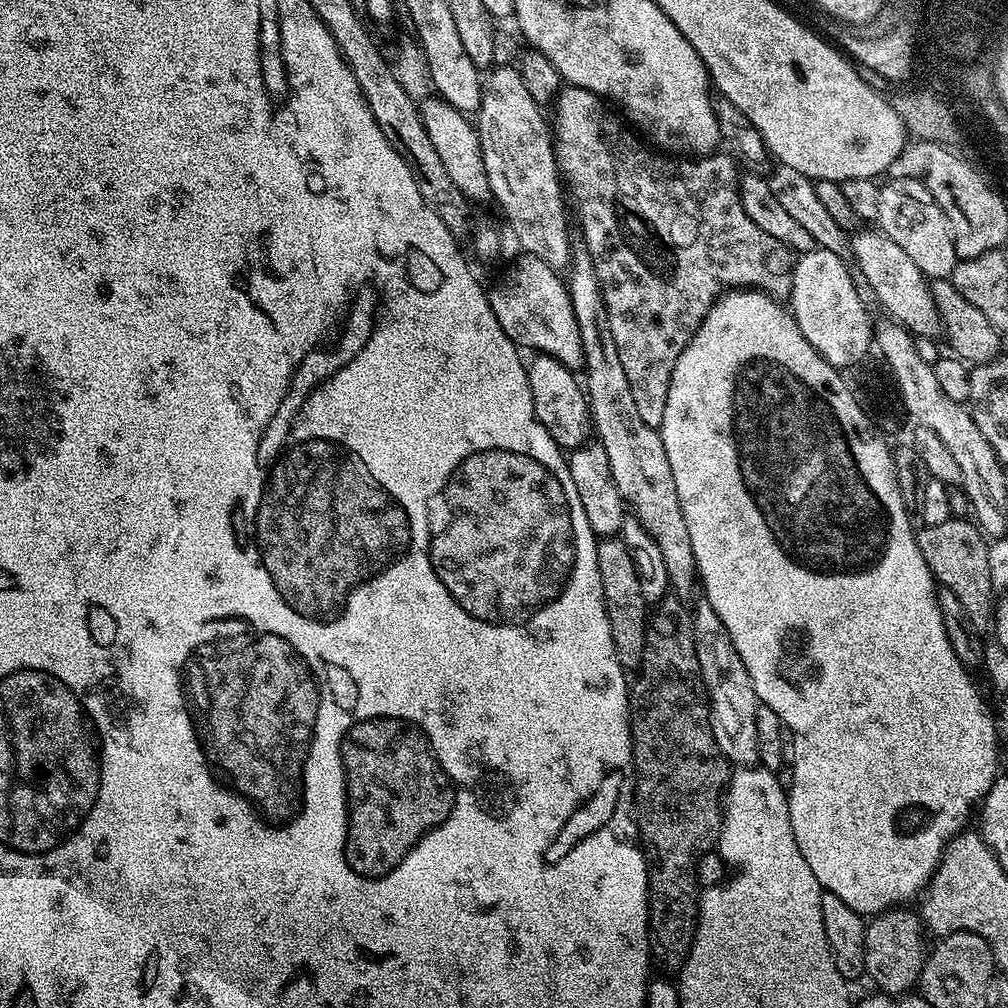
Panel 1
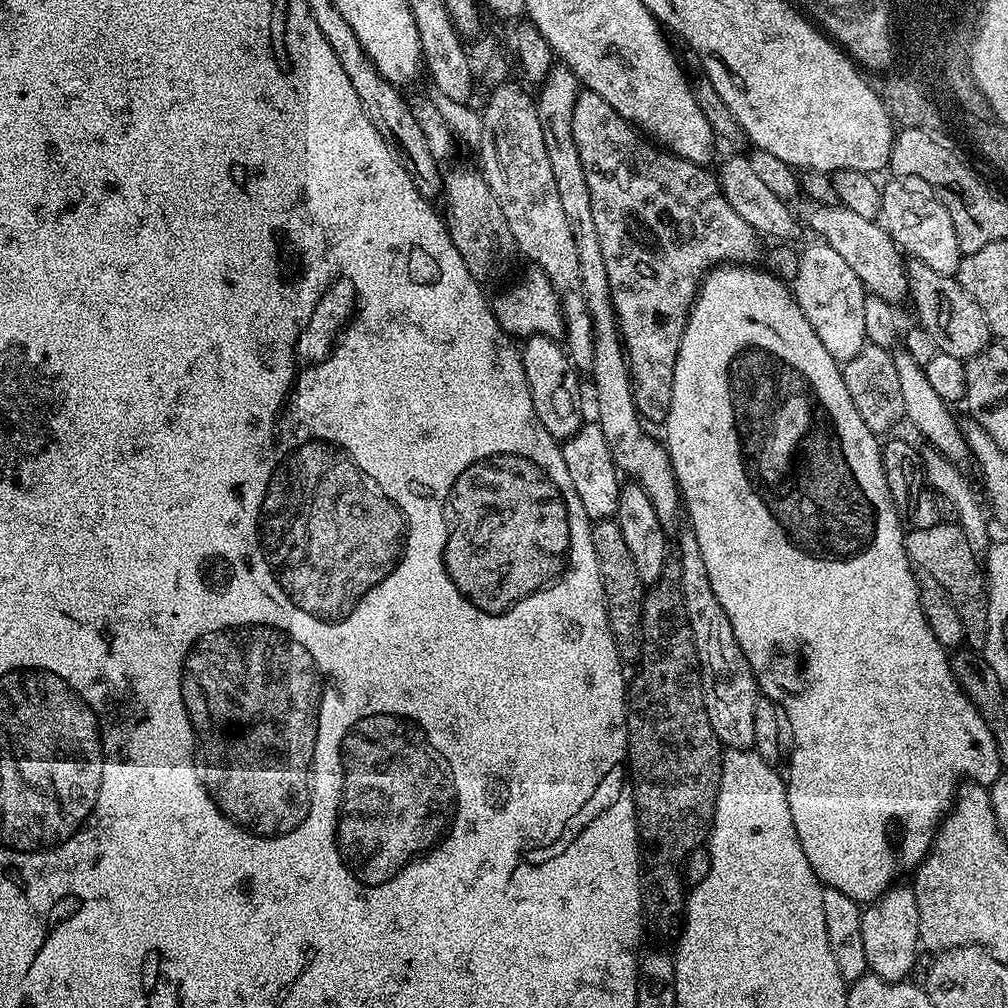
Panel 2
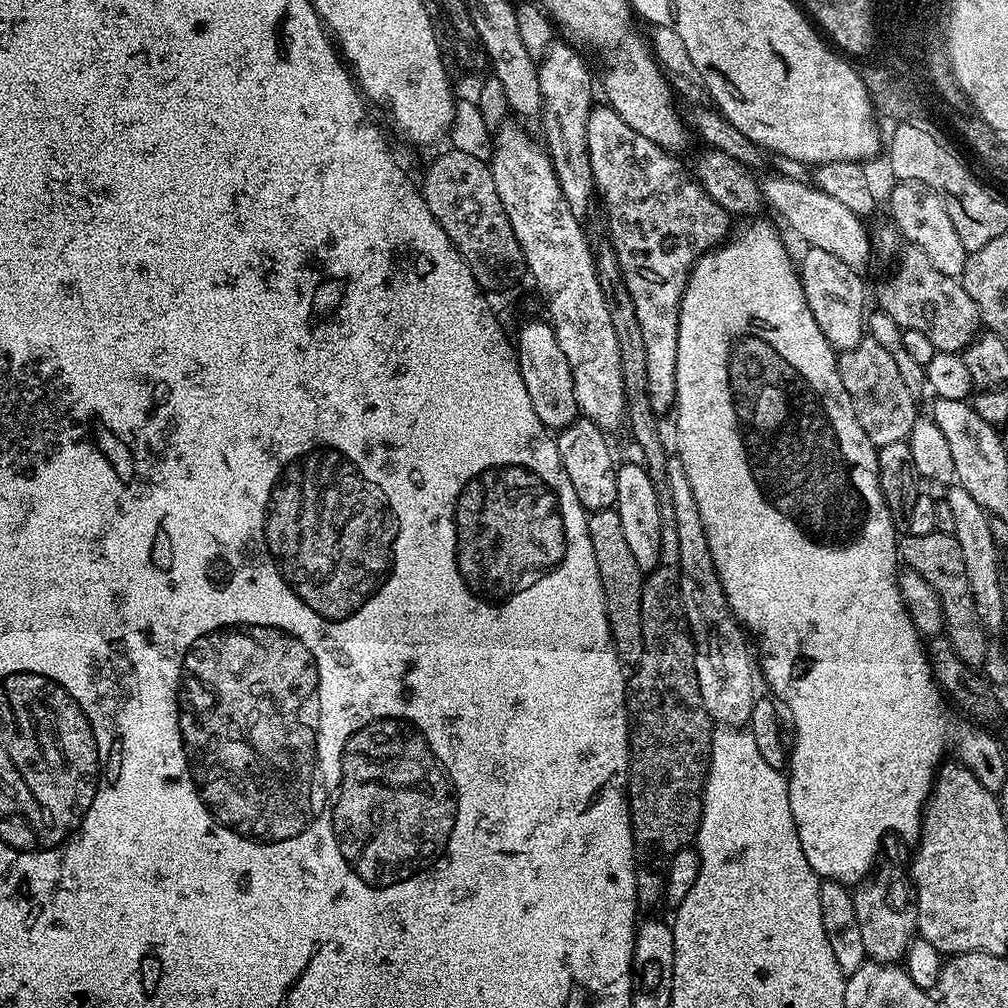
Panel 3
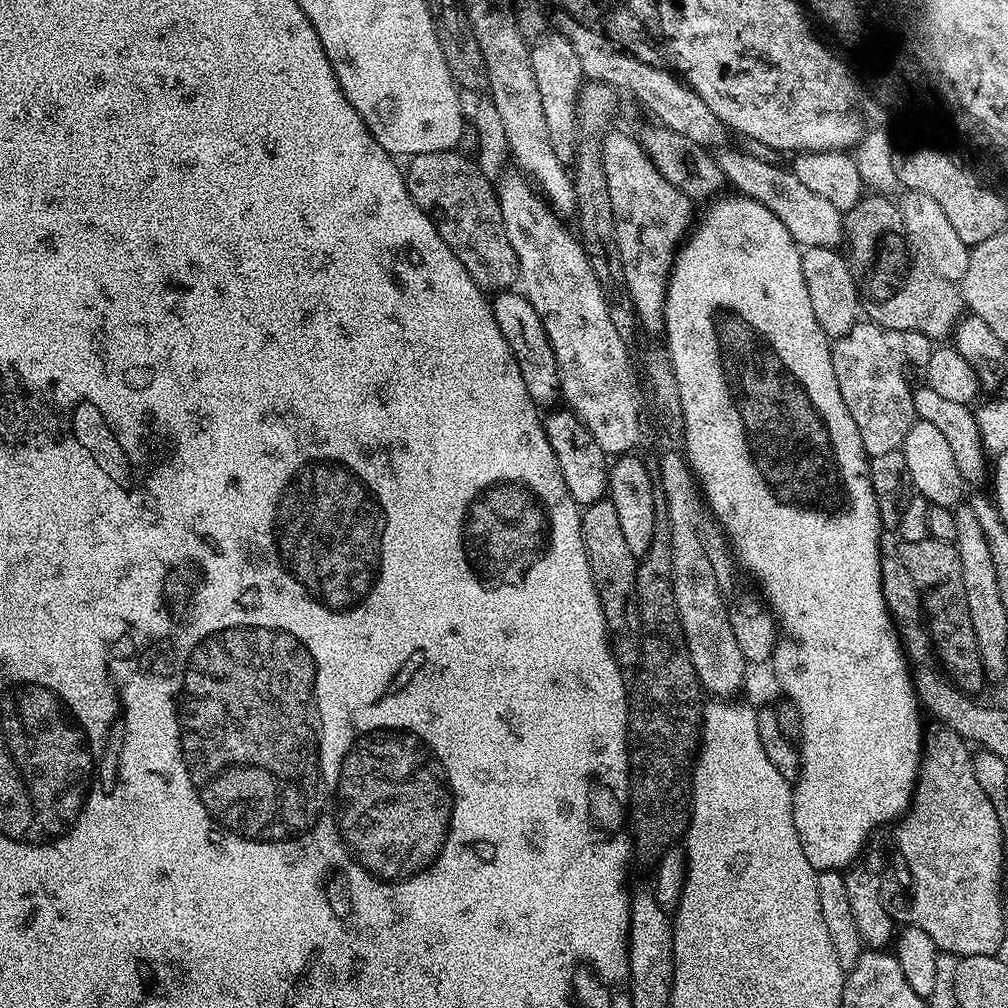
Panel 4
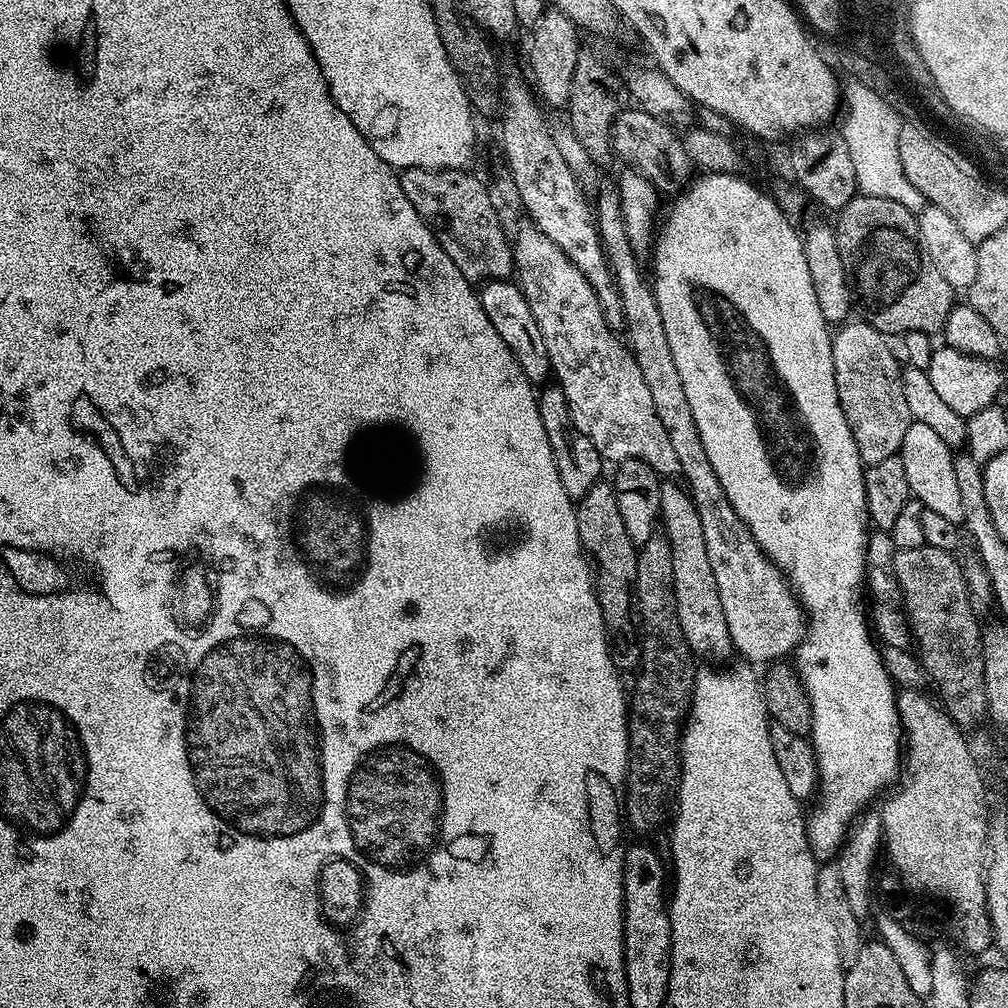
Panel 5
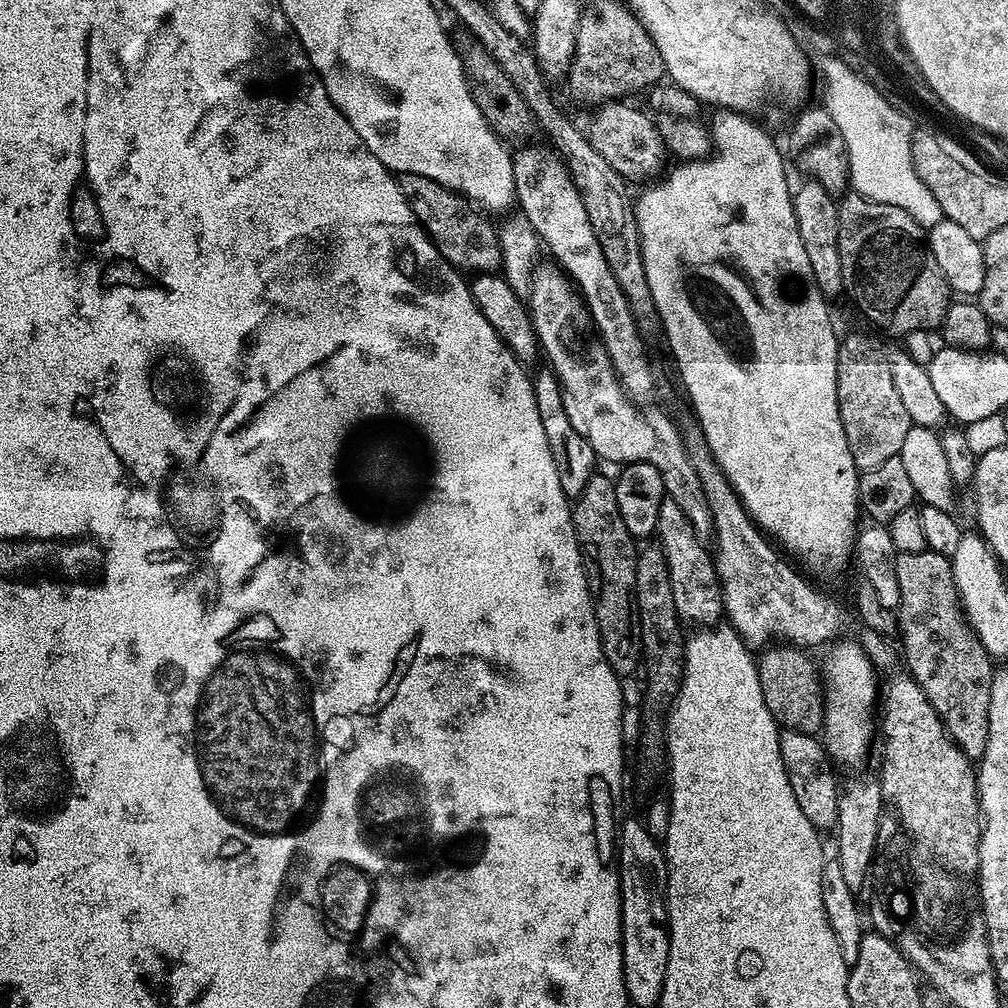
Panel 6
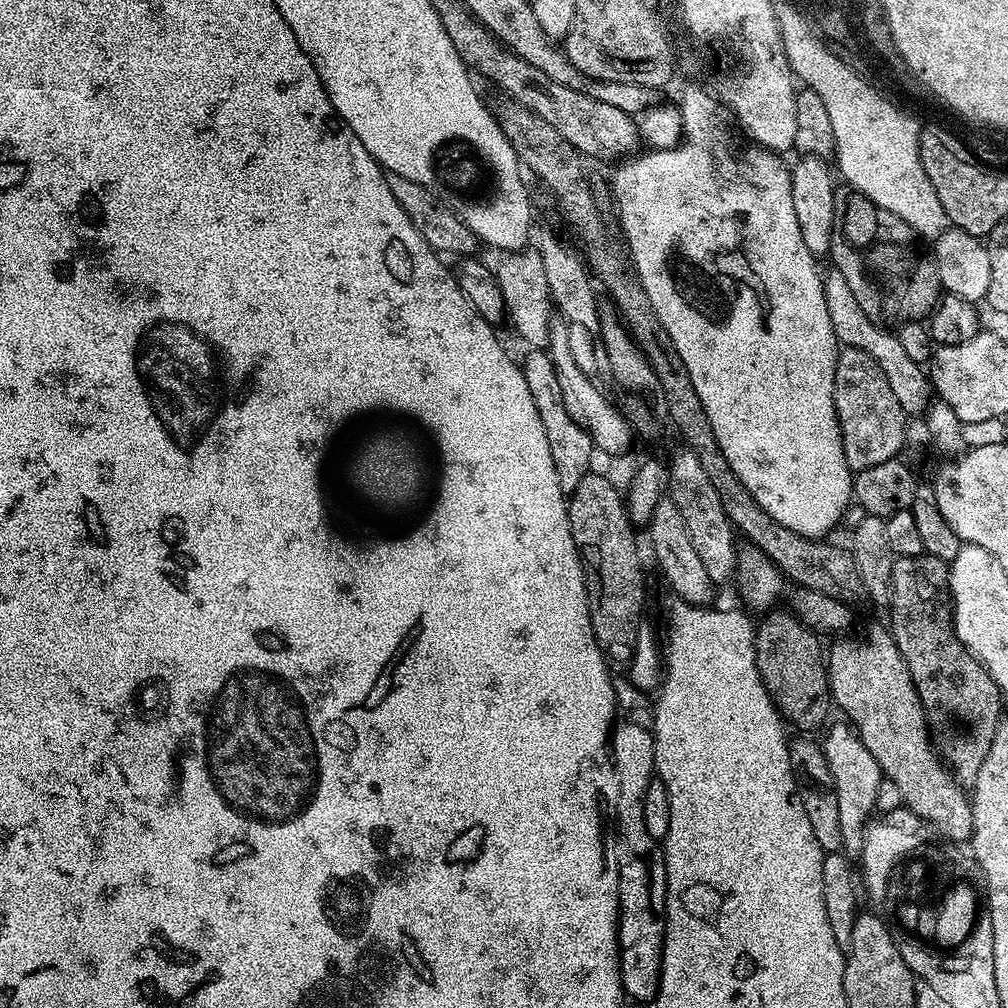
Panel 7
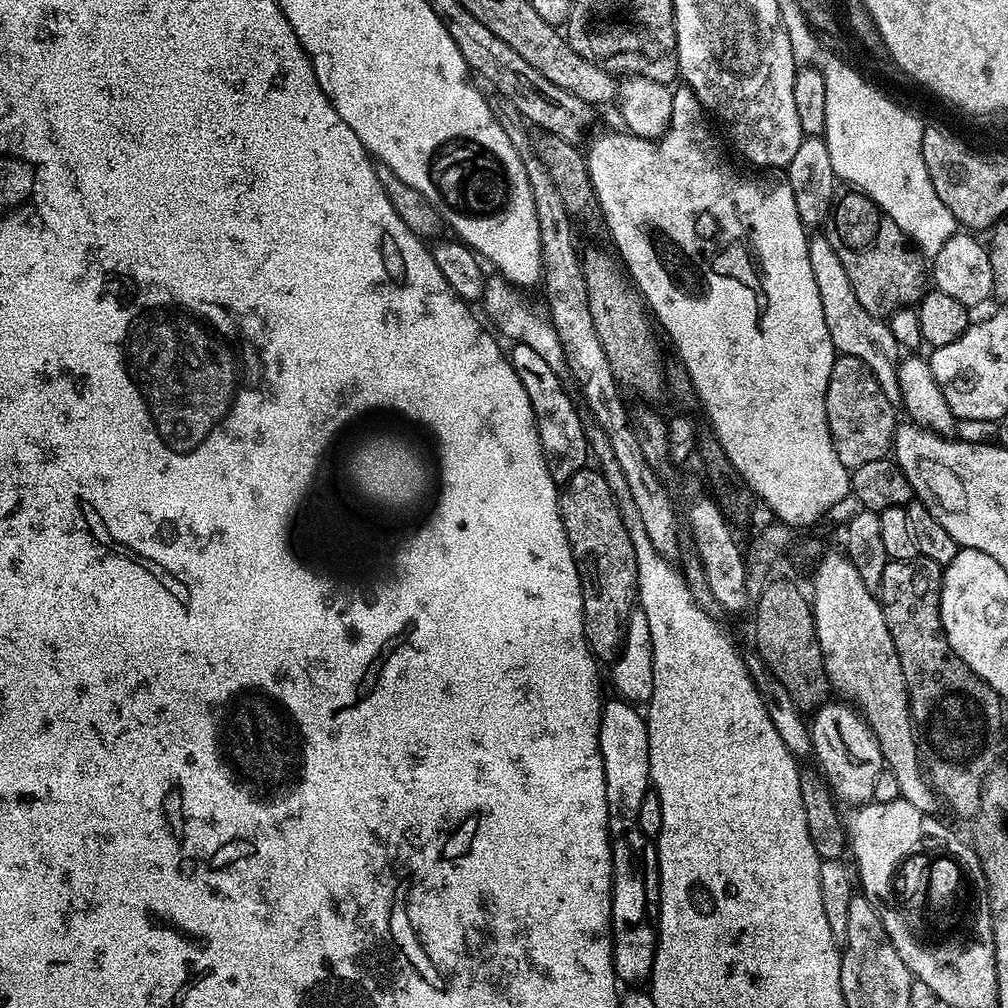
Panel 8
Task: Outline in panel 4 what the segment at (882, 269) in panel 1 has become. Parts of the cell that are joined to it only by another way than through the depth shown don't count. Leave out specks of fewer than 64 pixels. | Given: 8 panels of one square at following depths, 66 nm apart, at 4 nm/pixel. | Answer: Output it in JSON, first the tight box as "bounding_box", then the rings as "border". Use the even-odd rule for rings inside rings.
{"bounding_box":[715,146,846,248],"border":[[[736,146],[720,148],[715,157],[727,183],[731,187],[733,184],[740,191],[737,193],[741,197],[756,200],[766,206],[766,210],[770,210],[770,214],[774,214],[774,218],[778,218],[778,222],[782,222],[782,226],[790,230],[790,234],[801,247],[836,248],[843,243],[846,236],[843,213],[826,198],[807,189],[792,173],[791,167],[763,163],[760,159],[750,158],[740,152]]]}

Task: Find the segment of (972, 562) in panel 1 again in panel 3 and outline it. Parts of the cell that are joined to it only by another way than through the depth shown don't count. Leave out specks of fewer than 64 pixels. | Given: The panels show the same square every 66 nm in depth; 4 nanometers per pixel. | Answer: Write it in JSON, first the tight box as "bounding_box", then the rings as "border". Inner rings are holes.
{"bounding_box":[898,531,990,670],"border":[[[934,531],[930,534],[901,535],[898,540],[898,556],[907,567],[930,582],[942,604],[944,626],[948,643],[958,658],[975,670],[983,669],[990,640],[984,636],[986,629],[978,618],[974,606],[974,594],[970,594],[970,582],[966,578],[966,565],[962,562],[962,546],[958,546],[951,532]]]}

